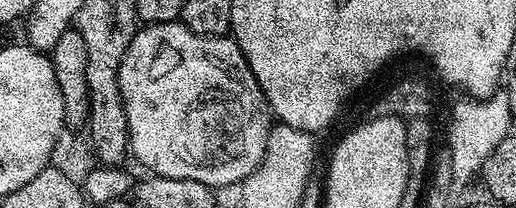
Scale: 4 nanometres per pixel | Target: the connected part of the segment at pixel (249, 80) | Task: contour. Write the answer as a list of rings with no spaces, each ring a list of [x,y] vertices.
[[[183,22],[144,24],[134,34],[122,66],[118,86],[126,110],[130,152],[149,173],[175,180],[202,182],[221,190],[239,185],[262,162],[270,127],[270,109],[258,82],[231,35],[194,34]]]

